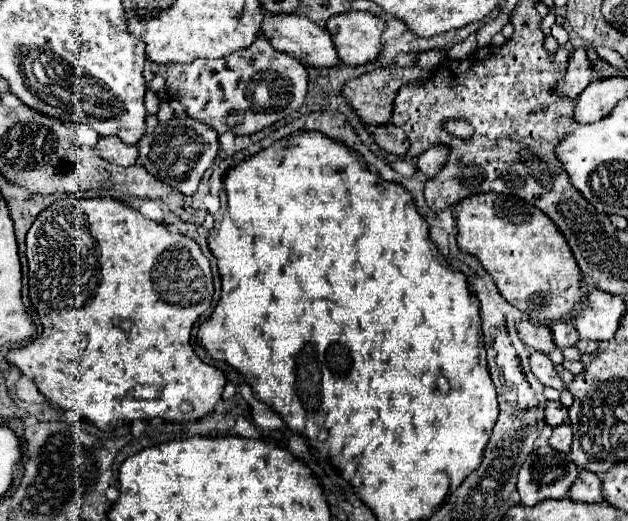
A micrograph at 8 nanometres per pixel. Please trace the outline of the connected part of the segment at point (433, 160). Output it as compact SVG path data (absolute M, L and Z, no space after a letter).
M433 146L417 158L417 170L421 170L427 178L435 178L443 168L443 164L447 162L447 156L449 156L449 148Z

